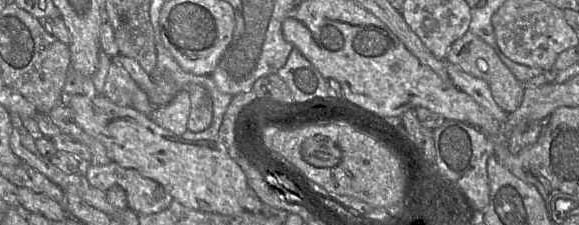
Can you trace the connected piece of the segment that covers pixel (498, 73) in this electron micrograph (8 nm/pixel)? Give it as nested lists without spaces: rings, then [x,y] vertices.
[[[469,30],[449,47],[446,61],[457,65],[464,72],[486,81],[497,105],[505,112],[514,112],[522,103],[524,84],[502,62],[494,49]]]

